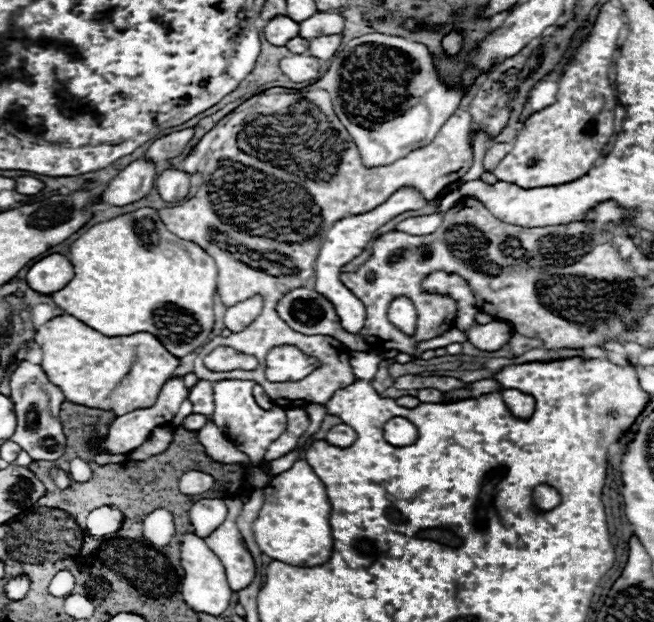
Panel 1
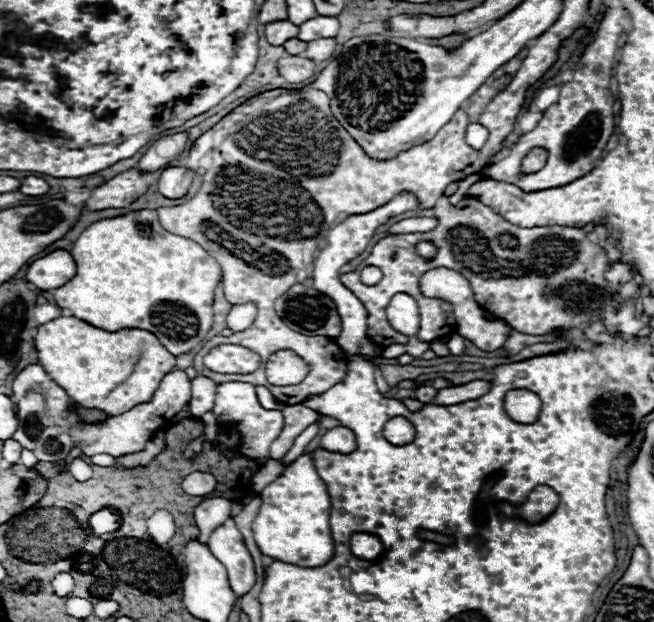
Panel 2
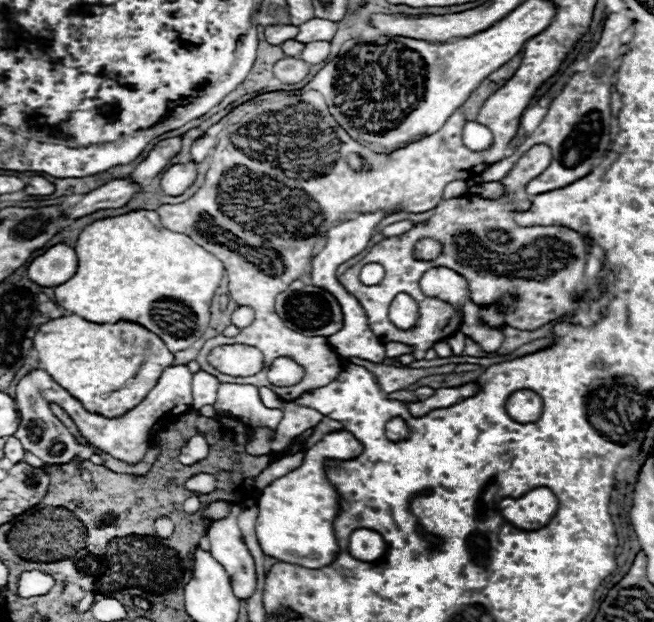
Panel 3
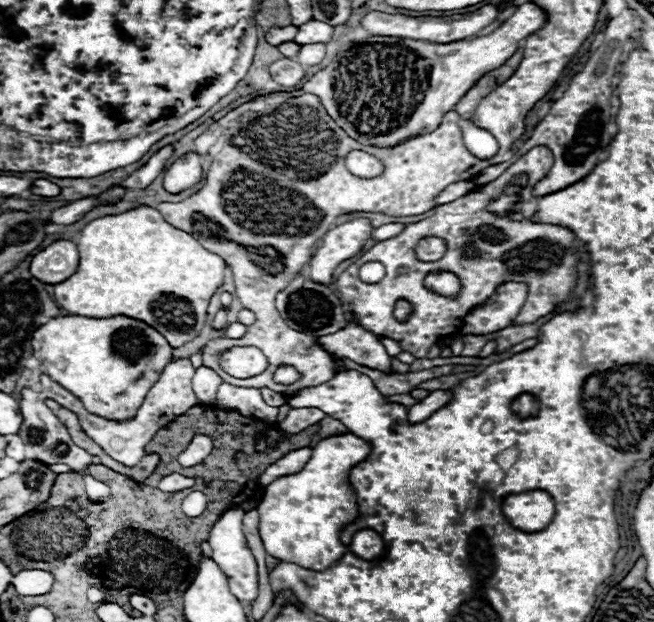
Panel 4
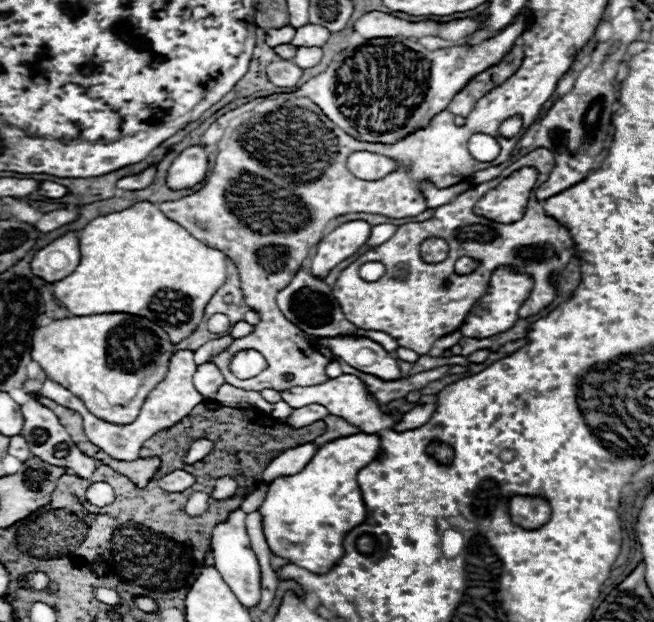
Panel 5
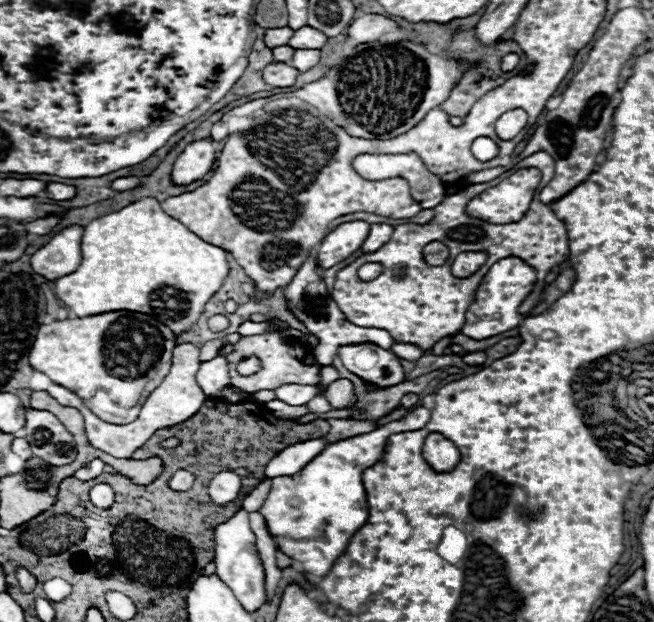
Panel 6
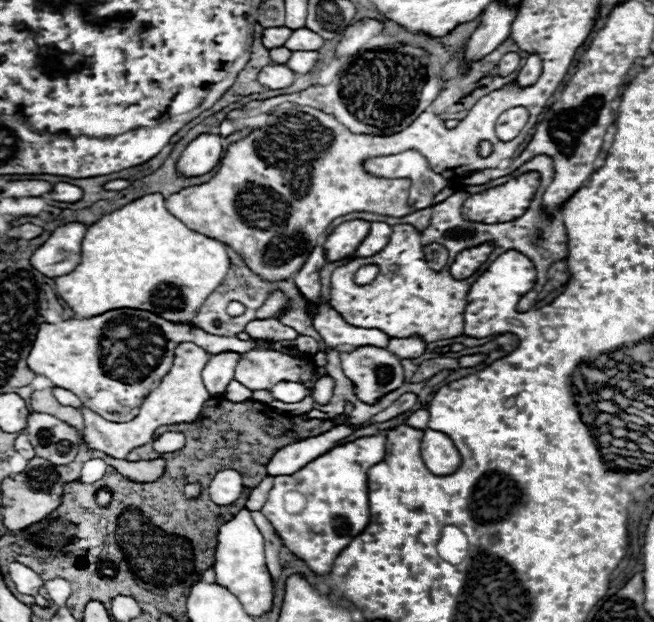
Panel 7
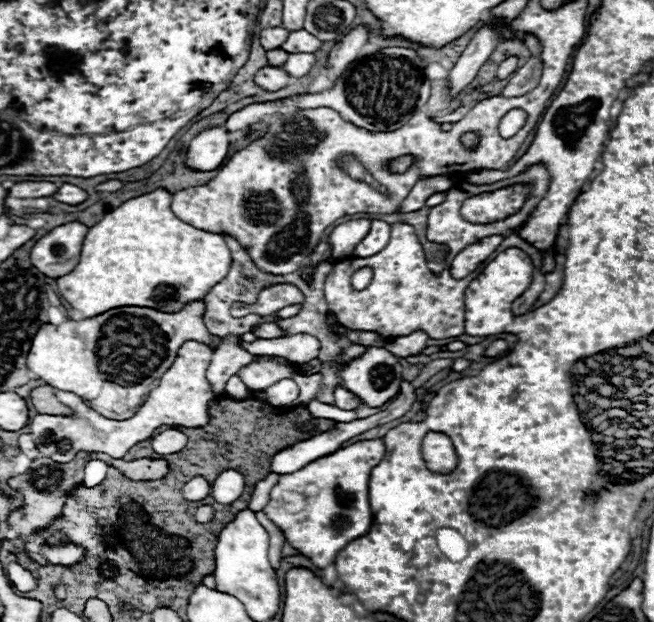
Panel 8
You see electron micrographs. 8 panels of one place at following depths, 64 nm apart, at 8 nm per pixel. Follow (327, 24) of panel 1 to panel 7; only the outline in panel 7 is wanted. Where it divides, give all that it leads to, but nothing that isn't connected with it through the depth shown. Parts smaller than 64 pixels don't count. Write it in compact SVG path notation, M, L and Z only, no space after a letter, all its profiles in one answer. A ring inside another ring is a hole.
M300 28L292 32L292 36L284 46L288 50L318 50L322 48L322 44L324 44L324 38L320 38L318 34L312 34L312 30Z

